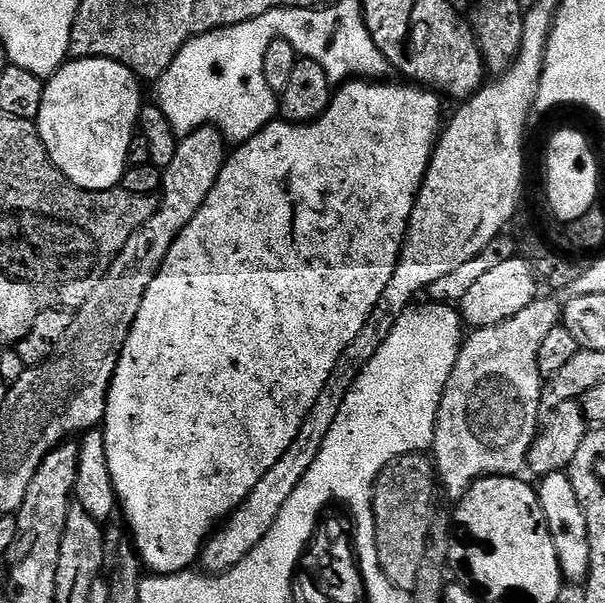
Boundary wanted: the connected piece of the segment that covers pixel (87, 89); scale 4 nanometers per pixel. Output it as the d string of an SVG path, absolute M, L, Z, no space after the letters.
M79 57L67 60L45 86L36 124L50 162L81 189L121 186L144 104L140 78L112 59Z

